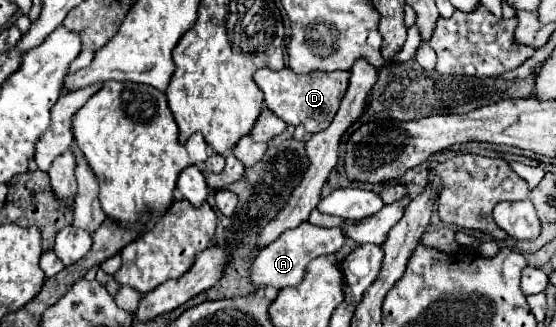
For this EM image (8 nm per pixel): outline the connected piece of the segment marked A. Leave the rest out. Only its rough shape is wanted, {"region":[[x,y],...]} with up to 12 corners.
{"region":[[304,222],[260,250],[256,288],[300,284],[310,260],[344,244],[340,228]]}

